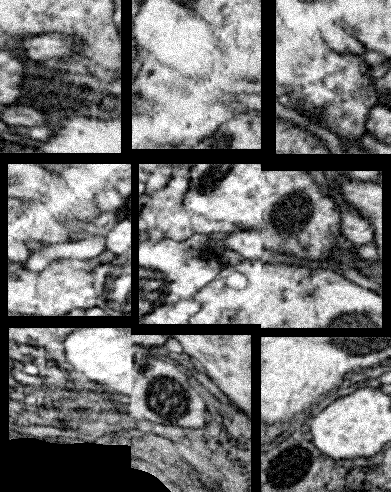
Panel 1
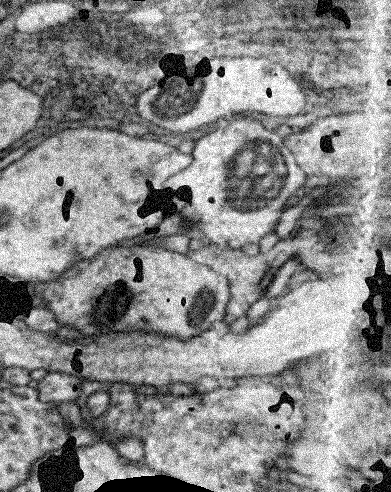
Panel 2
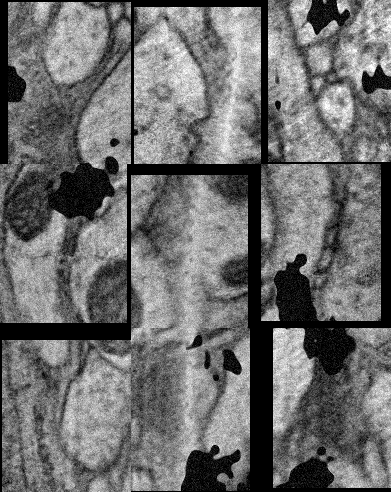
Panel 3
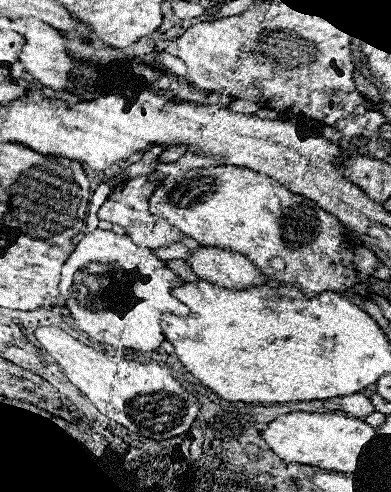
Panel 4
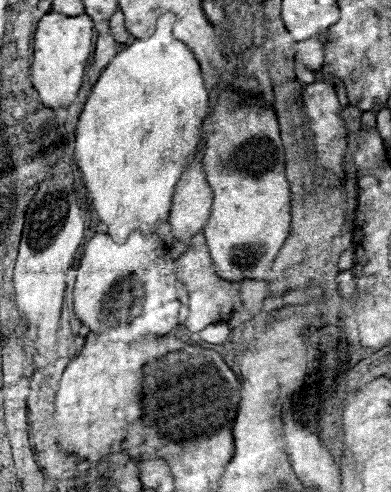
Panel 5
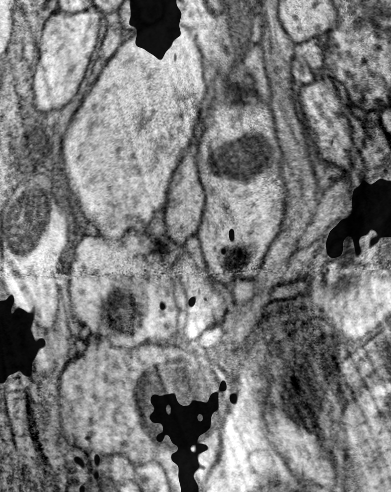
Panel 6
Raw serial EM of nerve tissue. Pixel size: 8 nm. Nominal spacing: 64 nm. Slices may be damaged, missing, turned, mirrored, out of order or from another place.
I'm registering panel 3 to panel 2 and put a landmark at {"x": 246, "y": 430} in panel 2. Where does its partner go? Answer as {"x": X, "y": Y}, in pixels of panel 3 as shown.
{"x": 365, "y": 293}

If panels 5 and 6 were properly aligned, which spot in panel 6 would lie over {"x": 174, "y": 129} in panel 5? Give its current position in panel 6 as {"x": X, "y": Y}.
{"x": 173, "y": 118}

